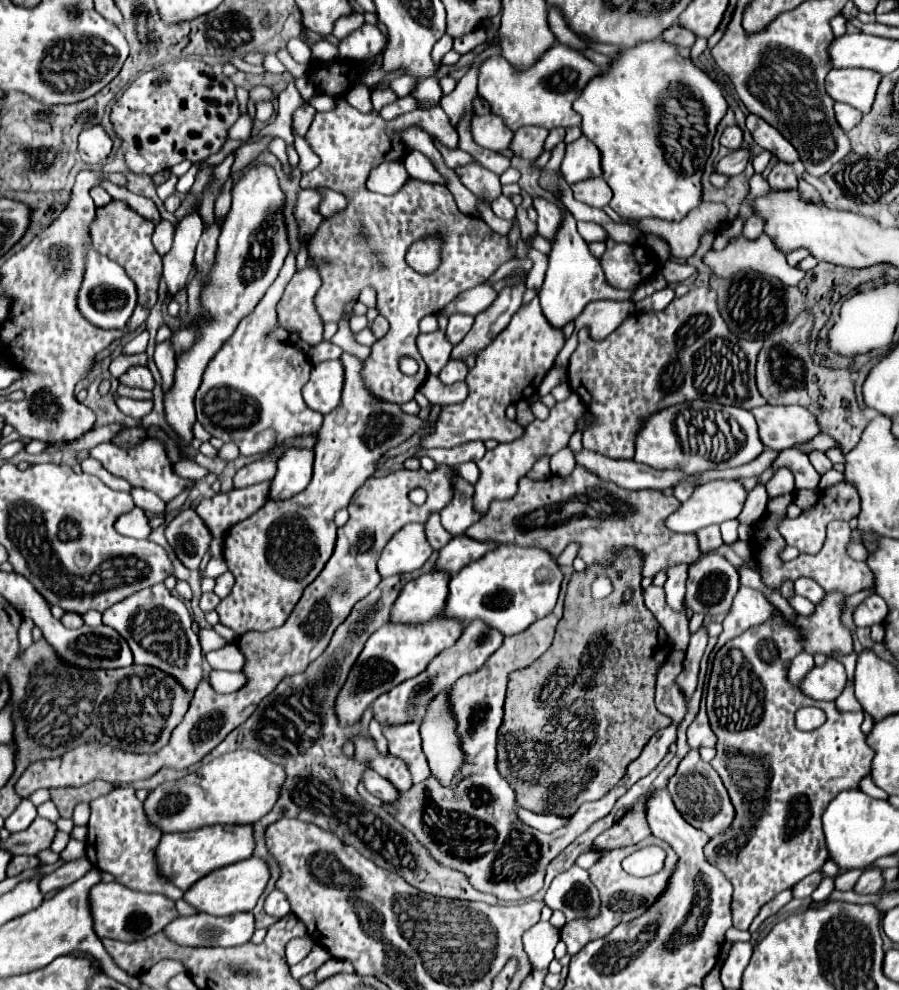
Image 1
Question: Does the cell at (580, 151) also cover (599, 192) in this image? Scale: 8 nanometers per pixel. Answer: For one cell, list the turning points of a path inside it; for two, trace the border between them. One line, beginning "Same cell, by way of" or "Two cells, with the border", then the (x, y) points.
Two cells, with the border (570, 185), (576, 184), (577, 182), (583, 182), (583, 180), (590, 180), (591, 178), (602, 177)

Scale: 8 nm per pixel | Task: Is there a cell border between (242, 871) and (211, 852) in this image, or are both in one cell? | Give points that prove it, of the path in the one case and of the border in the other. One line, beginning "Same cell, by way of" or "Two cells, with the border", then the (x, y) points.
Two cells, with the border (192, 887), (203, 876), (208, 876), (209, 872), (217, 871), (219, 868), (241, 862), (241, 860), (248, 860), (253, 855)

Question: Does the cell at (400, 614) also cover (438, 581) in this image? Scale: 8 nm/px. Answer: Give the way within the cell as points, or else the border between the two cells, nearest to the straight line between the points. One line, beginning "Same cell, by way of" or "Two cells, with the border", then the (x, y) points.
Same cell, by way of (419, 594)

